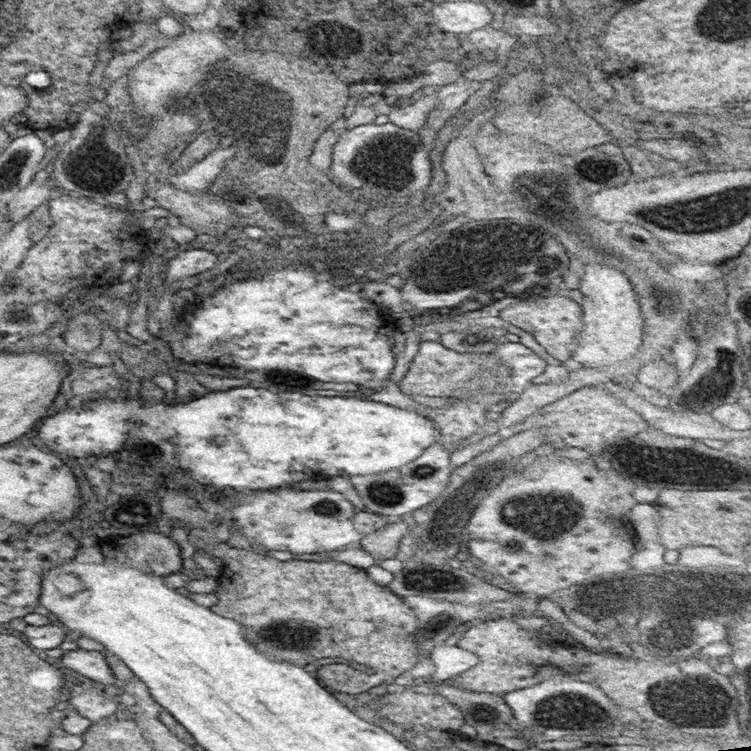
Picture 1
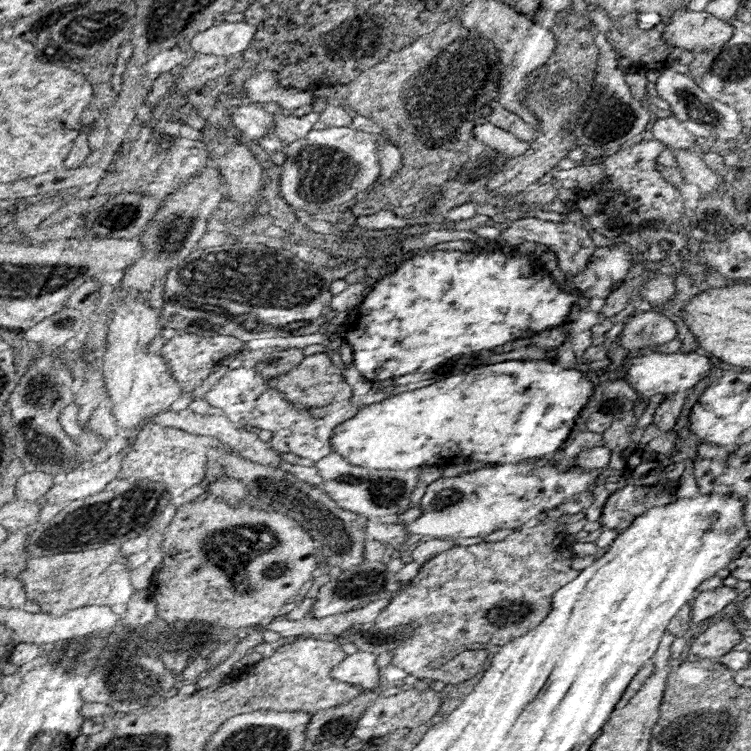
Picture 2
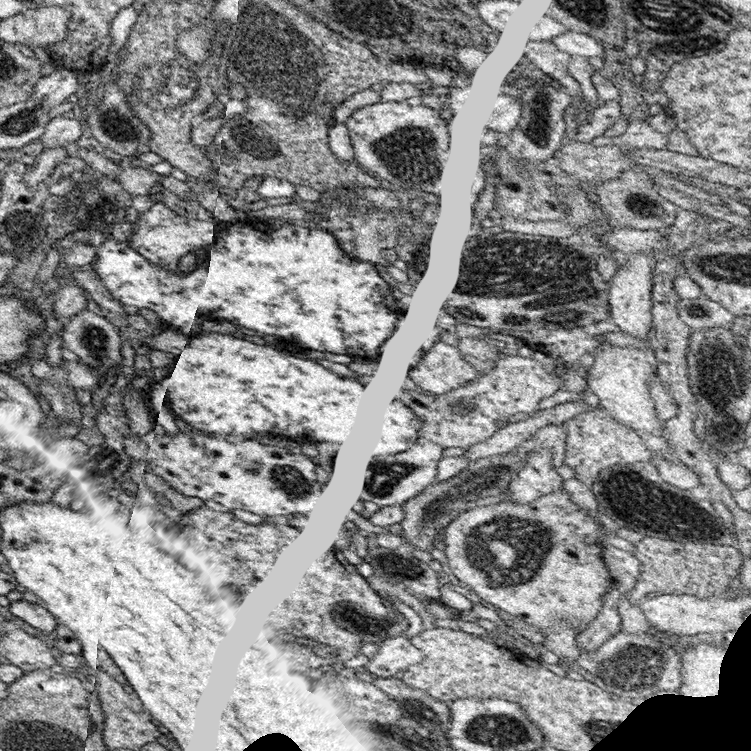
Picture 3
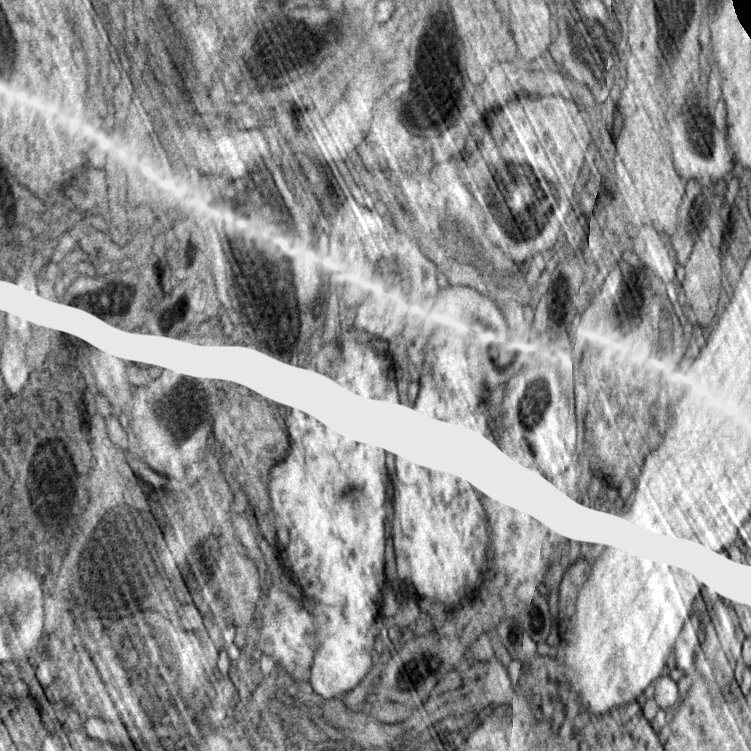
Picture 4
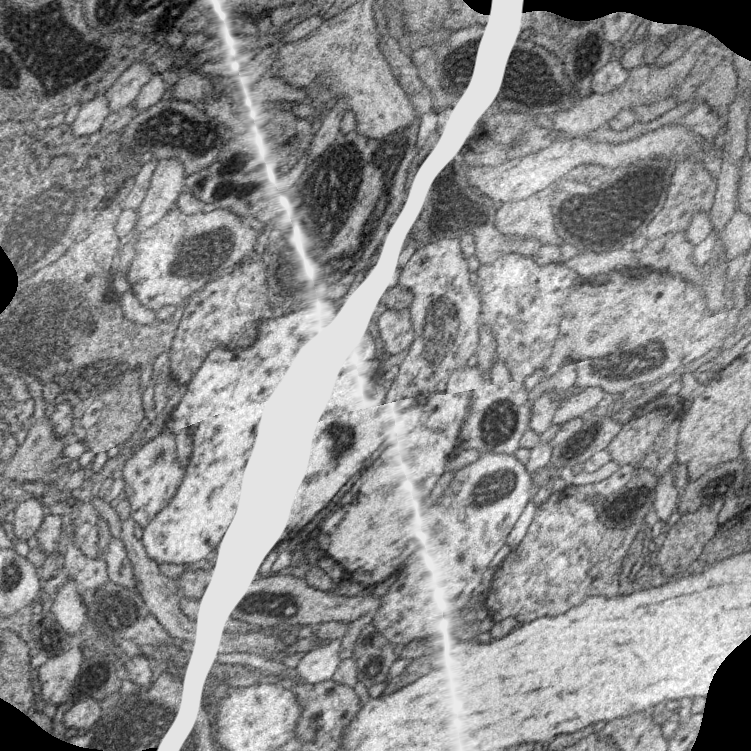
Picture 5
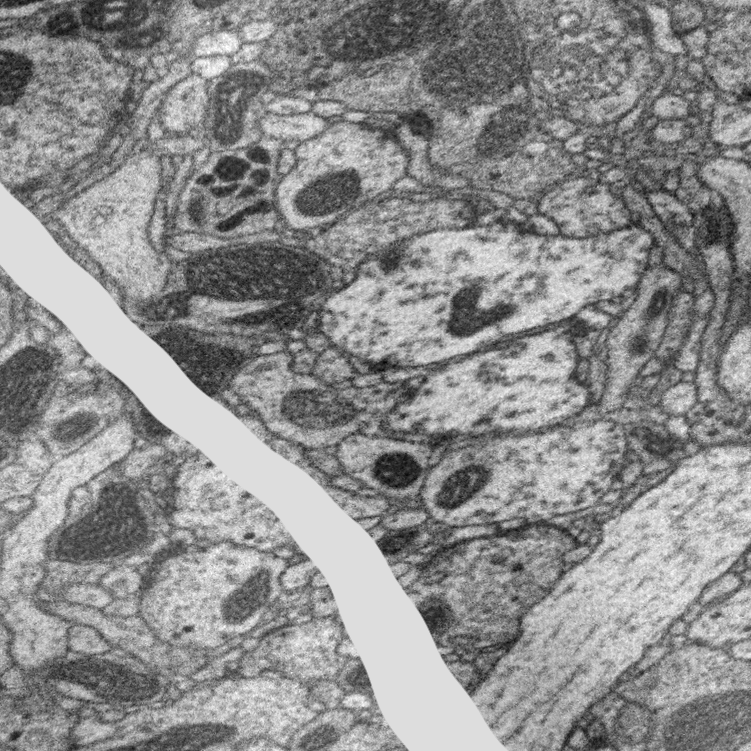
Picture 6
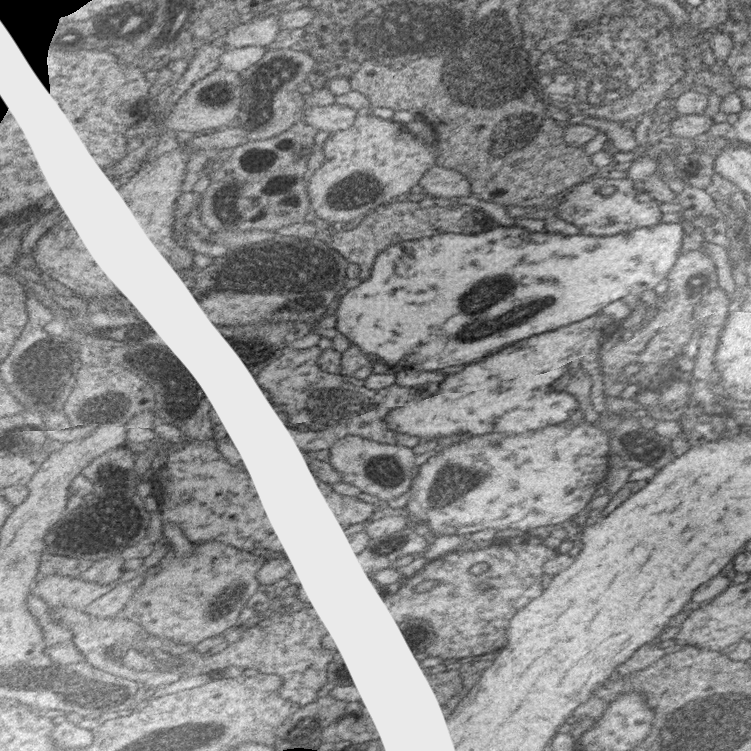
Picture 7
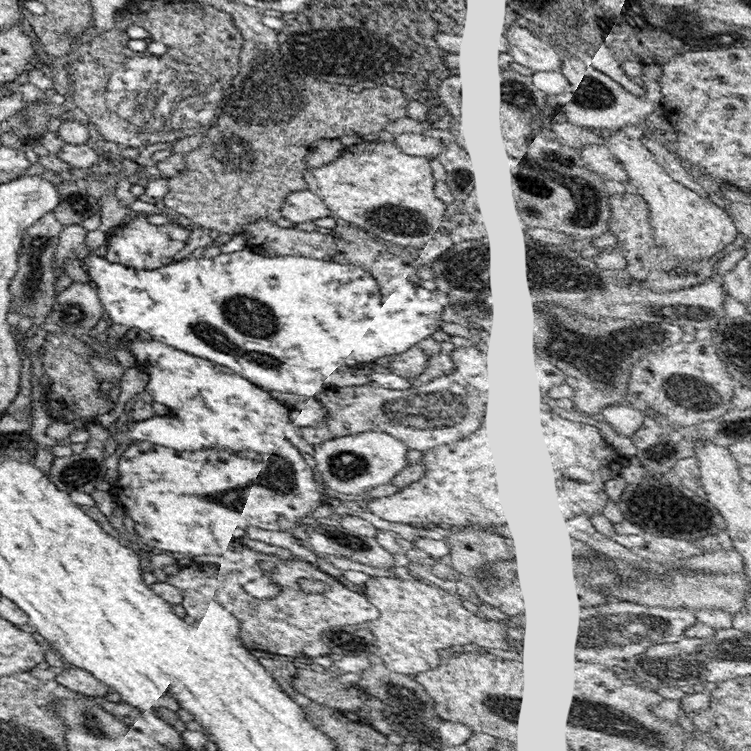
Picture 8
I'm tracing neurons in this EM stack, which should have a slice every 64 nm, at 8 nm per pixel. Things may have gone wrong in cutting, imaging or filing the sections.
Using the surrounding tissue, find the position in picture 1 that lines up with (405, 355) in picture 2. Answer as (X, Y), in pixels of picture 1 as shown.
(342, 361)

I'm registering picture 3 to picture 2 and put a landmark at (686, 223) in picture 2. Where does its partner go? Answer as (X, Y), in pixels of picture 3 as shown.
(44, 225)

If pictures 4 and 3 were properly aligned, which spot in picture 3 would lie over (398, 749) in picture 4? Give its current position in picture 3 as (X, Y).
(27, 306)

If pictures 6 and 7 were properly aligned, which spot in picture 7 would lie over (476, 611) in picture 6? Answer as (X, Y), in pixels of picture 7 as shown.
(462, 621)

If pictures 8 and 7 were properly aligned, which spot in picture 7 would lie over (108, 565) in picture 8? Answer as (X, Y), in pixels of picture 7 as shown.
(612, 542)

